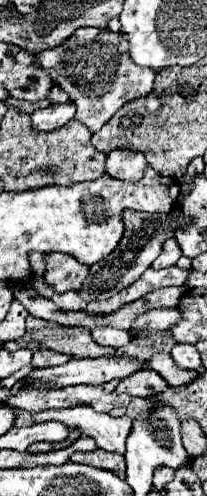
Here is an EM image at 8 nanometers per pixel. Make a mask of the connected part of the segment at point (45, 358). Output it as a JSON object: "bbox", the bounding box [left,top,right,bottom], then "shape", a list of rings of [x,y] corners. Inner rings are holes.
{"bbox":[31,350,69,368],"shape":[[[37,350],[33,354],[31,366],[33,368],[49,368],[49,366],[61,366],[69,360],[69,356],[59,354],[59,352],[49,352],[49,350]]]}

